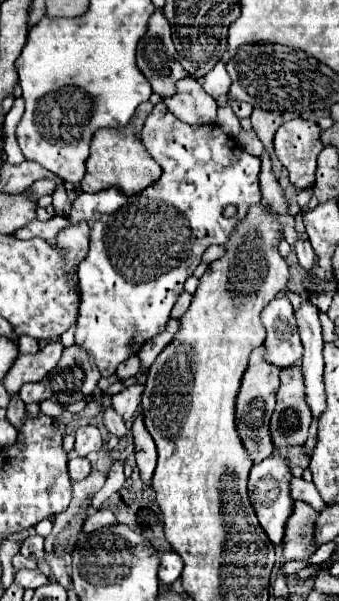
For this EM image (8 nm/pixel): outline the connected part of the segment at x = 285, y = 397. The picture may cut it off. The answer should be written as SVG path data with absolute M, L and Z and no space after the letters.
M299 366L281 370L277 406L271 416L269 432L275 448L305 444L311 426L311 410L305 402L305 384Z

